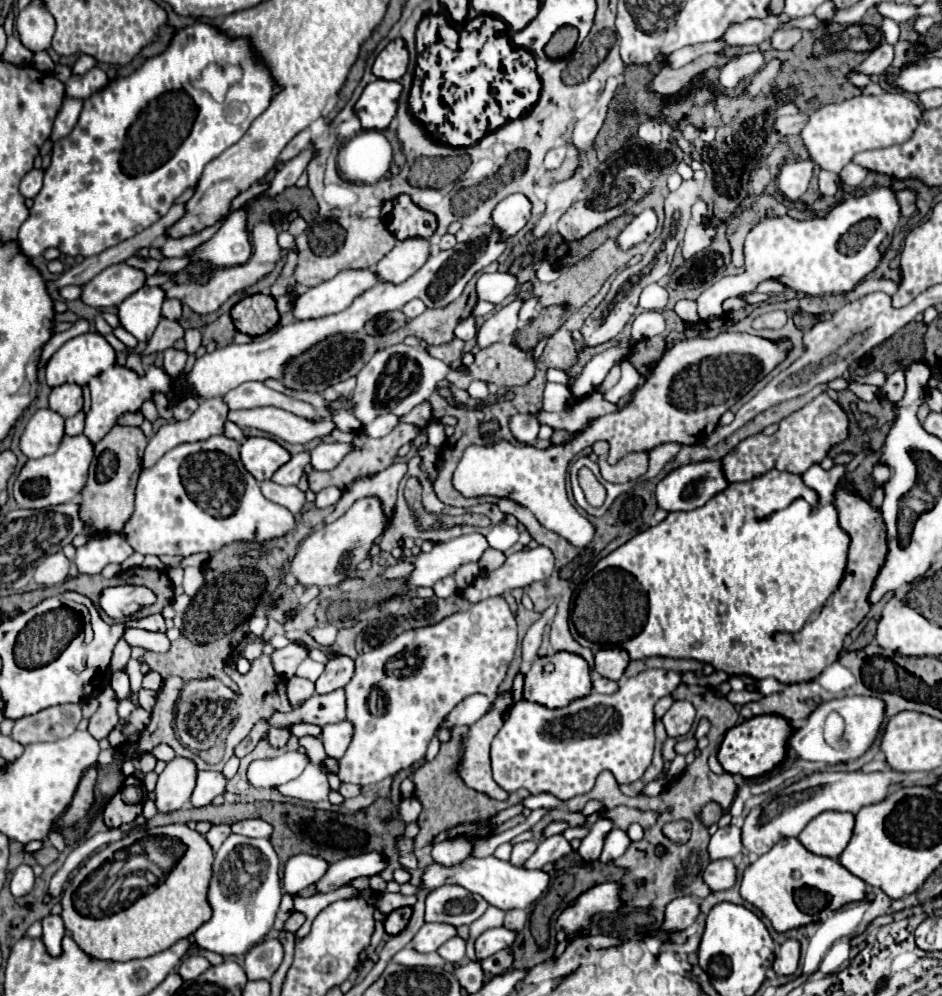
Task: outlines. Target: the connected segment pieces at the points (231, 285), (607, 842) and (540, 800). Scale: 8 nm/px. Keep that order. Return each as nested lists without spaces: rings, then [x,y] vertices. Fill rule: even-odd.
[[[260,222],[252,230],[252,256],[250,256],[250,260],[246,264],[210,272],[208,284],[180,284],[180,286],[174,286],[174,288],[170,288],[166,292],[166,296],[168,298],[180,298],[182,302],[188,302],[194,308],[196,314],[210,314],[210,312],[216,312],[232,294],[236,294],[240,290],[246,290],[248,286],[256,284],[264,276],[268,276],[274,270],[274,266],[276,266],[276,262],[280,258],[282,258],[282,250],[278,246],[278,232],[276,232],[276,228],[270,222]],[[188,292],[194,292],[194,302],[188,300],[188,296],[186,296]]]
[[[612,828],[612,830],[606,834],[606,838],[604,838],[604,850],[602,850],[600,860],[602,860],[602,862],[612,862],[612,860],[616,860],[618,856],[622,856],[622,854],[626,852],[630,843],[631,840],[626,836],[624,830]]]
[[[538,794],[538,796],[528,796],[522,802],[526,808],[564,808],[566,804],[562,800],[558,800],[552,794]]]

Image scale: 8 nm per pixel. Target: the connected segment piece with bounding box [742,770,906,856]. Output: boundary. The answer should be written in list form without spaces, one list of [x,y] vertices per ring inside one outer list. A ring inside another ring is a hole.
[[[858,770],[858,772],[814,772],[794,784],[774,792],[760,806],[750,810],[750,814],[746,816],[744,826],[742,826],[744,848],[746,848],[746,852],[762,856],[778,840],[788,838],[788,836],[798,836],[804,830],[804,826],[820,812],[836,810],[836,812],[856,814],[862,806],[882,802],[890,794],[890,788],[900,784],[904,778],[906,778],[906,774],[896,772],[896,770],[868,772],[868,774],[862,770]]]

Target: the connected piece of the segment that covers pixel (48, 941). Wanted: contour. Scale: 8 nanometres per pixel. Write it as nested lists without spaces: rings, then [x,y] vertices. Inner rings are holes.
[[[48,914],[44,920],[42,920],[43,932],[42,932],[42,941],[48,952],[52,956],[60,956],[62,948],[60,948],[60,940],[62,936],[66,934],[66,928],[64,928],[64,922],[60,916],[56,914]]]

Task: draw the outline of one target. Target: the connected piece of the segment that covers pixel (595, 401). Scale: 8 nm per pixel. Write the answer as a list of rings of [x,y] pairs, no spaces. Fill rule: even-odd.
[[[612,368],[610,374],[606,376],[606,380],[602,382],[602,386],[590,394],[590,396],[584,396],[582,400],[578,400],[576,404],[572,404],[568,410],[560,412],[560,414],[552,414],[552,412],[540,412],[538,420],[540,424],[548,424],[552,426],[554,430],[562,428],[566,432],[580,432],[584,430],[590,422],[594,422],[596,418],[600,416],[606,416],[606,414],[612,414],[618,410],[616,404],[608,404],[604,398],[602,398],[602,390],[610,388],[612,384],[616,384],[616,380],[620,378],[620,368]]]

